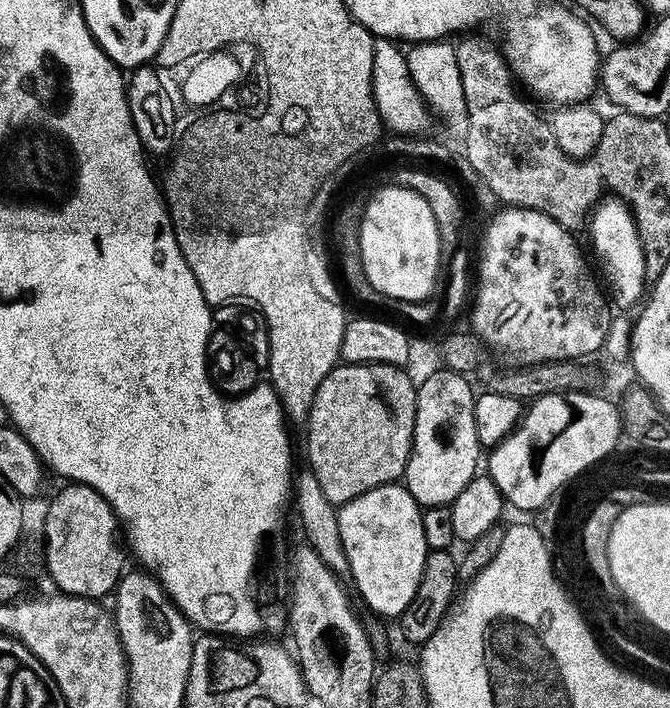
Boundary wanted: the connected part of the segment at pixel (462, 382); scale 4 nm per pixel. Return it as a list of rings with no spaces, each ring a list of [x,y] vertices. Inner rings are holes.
[[[445,370],[431,375],[416,389],[412,453],[402,480],[409,494],[421,506],[451,505],[477,475],[476,463],[482,455],[474,418],[477,393],[472,392],[468,380],[471,379],[465,373]]]

